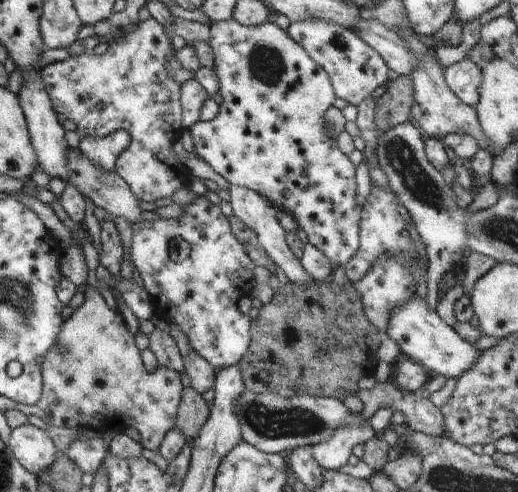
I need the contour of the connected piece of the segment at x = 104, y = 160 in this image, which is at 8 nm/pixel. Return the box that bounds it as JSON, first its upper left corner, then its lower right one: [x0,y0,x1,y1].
[77,129,130,171]

